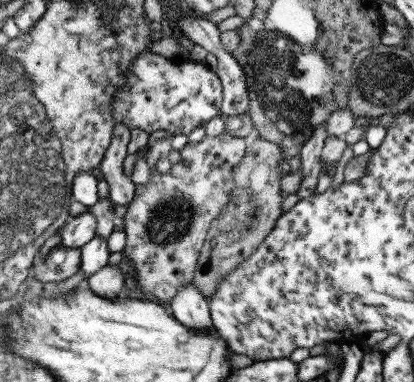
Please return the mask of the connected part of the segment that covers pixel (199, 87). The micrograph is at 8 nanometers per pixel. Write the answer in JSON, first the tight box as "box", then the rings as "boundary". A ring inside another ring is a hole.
{"box":[115,50,223,135],"boundary":[[[152,50],[141,52],[131,64],[127,82],[115,96],[115,123],[129,125],[133,131],[142,129],[151,135],[167,131],[189,135],[201,125],[223,113],[223,81],[205,61],[171,59]]]}

